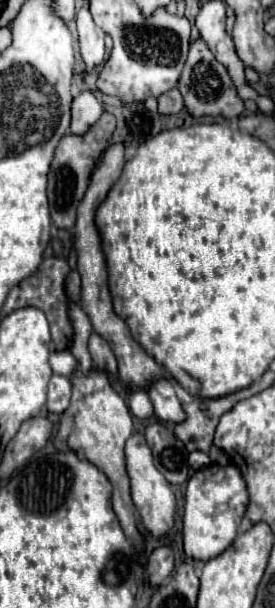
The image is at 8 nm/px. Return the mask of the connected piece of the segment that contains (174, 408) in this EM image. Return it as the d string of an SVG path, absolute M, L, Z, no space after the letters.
M157 379L149 383L147 395L155 407L155 415L161 421L169 421L169 423L179 423L183 421L183 409L181 409L181 401L175 395L173 389L173 381L169 379Z

